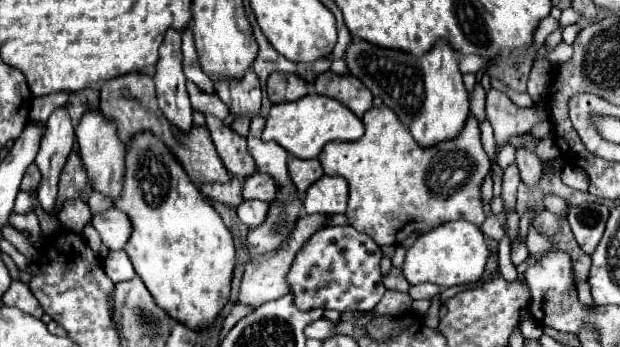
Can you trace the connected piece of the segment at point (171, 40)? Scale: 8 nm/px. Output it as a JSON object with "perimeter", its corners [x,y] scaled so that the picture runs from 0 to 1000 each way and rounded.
{"perimeter":[[[269,86],[266,115],[256,138],[256,173],[250,184],[250,259],[253,300],[266,340],[292,369],[295,380],[308,369],[308,300],[305,271],[298,259],[298,213],[295,213],[295,156],[292,156],[292,92]]]}

